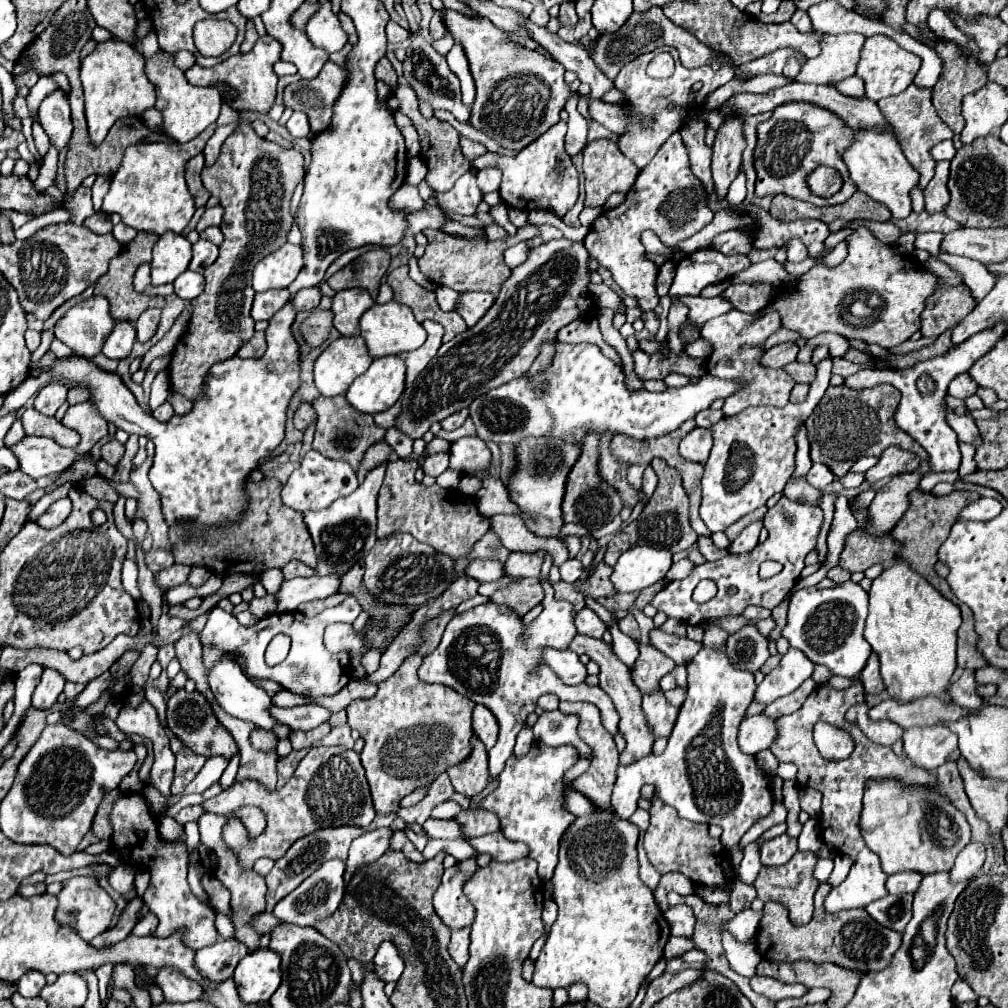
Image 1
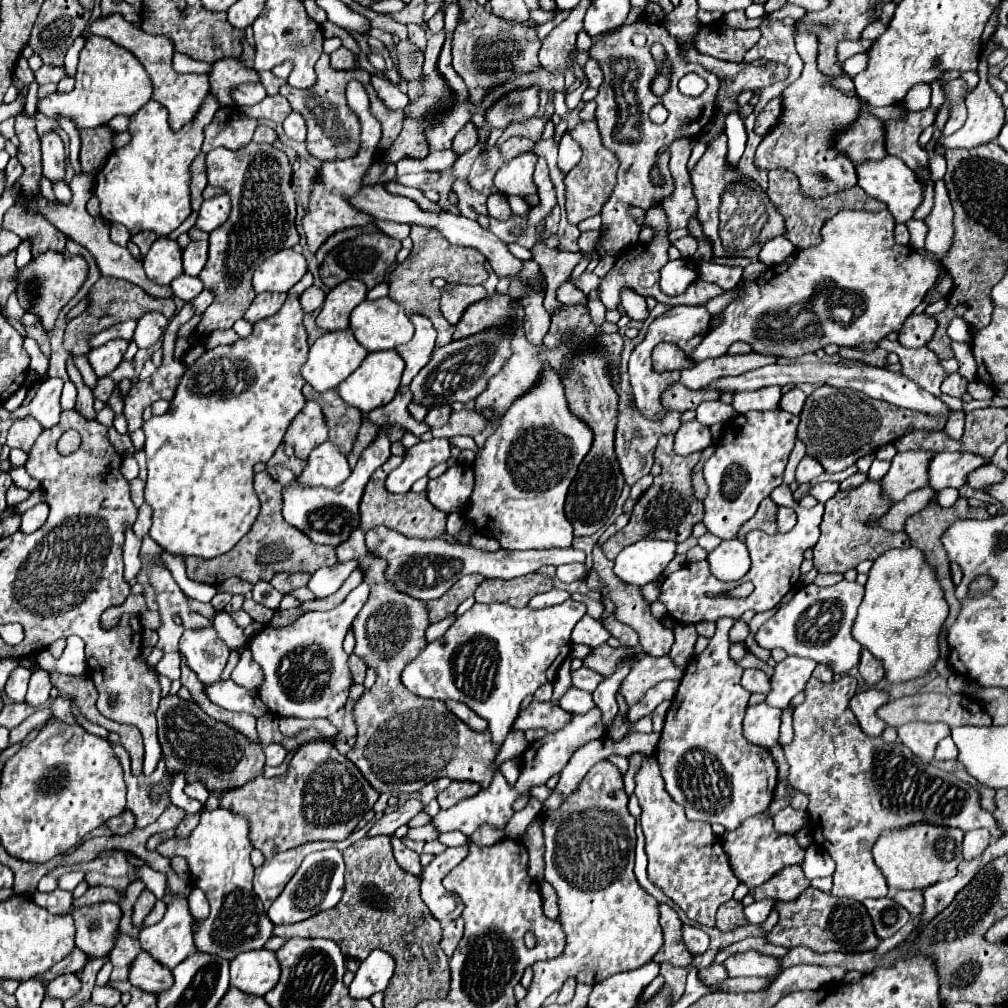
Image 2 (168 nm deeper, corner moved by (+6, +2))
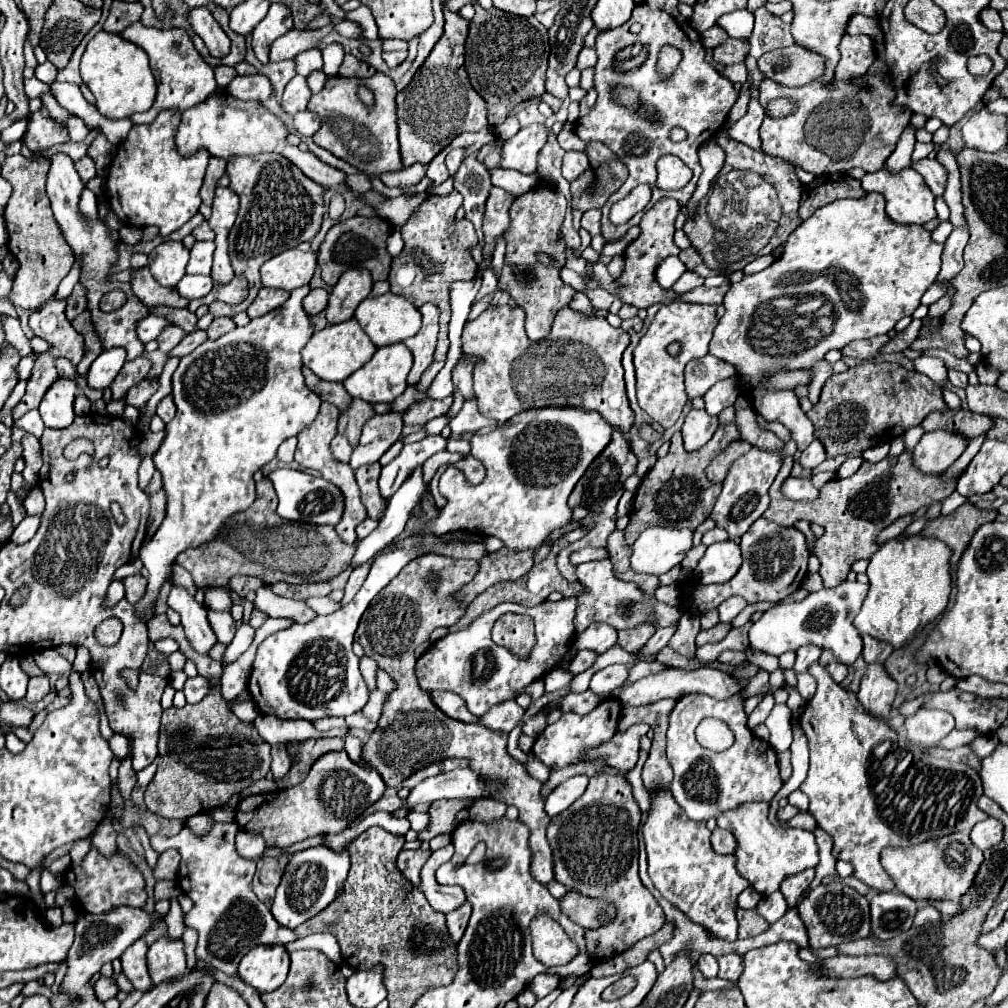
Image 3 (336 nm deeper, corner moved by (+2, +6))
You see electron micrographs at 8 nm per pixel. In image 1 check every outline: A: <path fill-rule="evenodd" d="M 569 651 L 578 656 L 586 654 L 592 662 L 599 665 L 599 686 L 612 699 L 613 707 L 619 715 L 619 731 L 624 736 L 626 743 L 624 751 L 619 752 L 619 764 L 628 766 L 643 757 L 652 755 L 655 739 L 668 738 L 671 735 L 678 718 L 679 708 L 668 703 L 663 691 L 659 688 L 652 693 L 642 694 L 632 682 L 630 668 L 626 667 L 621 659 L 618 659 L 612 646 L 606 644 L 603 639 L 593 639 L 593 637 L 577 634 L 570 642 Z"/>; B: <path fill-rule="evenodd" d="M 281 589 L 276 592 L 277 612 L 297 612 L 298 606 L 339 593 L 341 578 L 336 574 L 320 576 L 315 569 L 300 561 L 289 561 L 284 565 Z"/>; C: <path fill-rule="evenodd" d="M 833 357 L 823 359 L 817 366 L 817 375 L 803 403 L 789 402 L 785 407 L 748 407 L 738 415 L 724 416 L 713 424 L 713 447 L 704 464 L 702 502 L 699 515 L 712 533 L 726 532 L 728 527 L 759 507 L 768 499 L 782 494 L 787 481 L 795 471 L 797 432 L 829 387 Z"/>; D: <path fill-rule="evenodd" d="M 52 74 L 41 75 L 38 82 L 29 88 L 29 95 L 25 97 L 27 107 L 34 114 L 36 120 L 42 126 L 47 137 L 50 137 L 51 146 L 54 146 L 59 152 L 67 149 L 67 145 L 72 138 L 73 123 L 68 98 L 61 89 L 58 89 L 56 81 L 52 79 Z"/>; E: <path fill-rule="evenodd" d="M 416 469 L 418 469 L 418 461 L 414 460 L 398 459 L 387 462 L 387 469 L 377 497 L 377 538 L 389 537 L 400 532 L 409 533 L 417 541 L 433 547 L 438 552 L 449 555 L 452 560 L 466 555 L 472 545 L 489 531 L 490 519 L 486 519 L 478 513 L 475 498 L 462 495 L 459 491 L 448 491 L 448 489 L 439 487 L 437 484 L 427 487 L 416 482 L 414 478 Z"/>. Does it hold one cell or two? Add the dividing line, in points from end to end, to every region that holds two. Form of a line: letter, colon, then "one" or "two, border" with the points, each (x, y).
A: two, border (643, 694), (641, 709), (655, 738)
B: two, border (314, 574), (305, 577), (296, 576), (284, 580)
C: one
D: two, border (57, 89), (39, 105), (35, 116)
E: one

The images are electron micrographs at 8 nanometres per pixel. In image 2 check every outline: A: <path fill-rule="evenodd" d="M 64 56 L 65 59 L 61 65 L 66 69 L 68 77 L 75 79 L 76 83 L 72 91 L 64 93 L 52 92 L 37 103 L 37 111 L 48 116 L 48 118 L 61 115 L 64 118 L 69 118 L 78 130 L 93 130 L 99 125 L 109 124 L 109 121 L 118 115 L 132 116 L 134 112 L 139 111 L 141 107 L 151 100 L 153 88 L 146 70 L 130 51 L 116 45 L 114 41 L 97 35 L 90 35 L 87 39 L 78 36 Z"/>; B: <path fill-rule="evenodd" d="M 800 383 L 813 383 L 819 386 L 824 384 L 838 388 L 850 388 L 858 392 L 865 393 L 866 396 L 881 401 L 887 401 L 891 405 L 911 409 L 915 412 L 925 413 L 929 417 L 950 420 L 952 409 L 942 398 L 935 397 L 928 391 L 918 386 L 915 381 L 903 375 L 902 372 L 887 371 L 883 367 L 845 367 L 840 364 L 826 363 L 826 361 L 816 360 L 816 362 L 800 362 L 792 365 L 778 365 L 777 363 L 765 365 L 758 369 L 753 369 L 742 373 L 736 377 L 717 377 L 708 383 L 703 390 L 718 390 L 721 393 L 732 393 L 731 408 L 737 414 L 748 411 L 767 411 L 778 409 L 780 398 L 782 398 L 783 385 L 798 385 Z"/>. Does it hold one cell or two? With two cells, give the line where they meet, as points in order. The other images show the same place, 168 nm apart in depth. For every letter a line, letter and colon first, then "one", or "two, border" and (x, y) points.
A: two, border (87, 39), (79, 51), (73, 78)
B: two, border (781, 386), (772, 384), (753, 390), (736, 391), (733, 393)

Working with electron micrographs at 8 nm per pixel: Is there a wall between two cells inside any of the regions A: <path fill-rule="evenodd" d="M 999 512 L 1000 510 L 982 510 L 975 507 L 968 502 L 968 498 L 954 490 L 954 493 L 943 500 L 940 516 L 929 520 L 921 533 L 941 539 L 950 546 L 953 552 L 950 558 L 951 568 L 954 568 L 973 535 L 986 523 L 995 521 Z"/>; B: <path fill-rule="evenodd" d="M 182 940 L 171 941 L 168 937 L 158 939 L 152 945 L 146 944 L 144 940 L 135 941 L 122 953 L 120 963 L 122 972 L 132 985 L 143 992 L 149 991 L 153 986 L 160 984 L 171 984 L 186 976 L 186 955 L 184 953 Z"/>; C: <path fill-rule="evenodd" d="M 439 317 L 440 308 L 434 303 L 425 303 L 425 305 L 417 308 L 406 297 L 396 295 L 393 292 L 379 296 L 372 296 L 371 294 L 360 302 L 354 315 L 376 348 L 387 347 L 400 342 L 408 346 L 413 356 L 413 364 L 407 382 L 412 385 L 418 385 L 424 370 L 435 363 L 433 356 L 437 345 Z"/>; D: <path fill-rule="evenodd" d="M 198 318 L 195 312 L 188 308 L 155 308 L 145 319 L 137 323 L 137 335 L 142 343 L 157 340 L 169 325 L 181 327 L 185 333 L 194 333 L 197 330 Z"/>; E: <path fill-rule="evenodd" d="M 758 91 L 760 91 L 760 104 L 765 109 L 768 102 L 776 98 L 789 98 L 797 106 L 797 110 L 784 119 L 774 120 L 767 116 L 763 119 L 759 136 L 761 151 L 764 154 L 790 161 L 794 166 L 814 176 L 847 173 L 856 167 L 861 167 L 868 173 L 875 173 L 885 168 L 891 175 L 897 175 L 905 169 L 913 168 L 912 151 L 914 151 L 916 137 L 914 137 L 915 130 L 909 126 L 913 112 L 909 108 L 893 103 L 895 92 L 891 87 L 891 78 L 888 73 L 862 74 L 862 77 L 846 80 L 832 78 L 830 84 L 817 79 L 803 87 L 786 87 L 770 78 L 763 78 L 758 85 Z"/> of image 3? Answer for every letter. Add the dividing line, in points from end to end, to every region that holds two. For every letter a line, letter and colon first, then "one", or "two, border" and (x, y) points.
A: two, border (967, 503), (962, 504), (953, 513), (948, 515), (941, 514)
B: two, border (149, 946), (145, 952), (145, 959), (152, 986)
C: two, border (419, 308), (420, 328), (412, 336), (402, 341)
D: two, border (150, 311), (166, 315), (173, 323)
E: two, border (908, 126), (903, 129), (894, 148), (883, 162), (885, 167)

